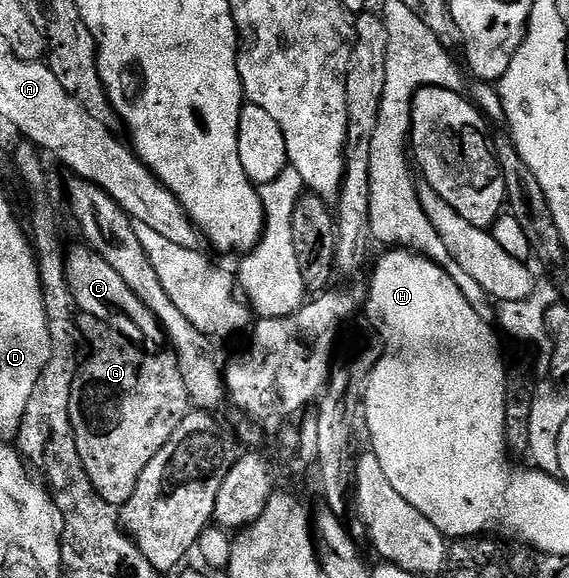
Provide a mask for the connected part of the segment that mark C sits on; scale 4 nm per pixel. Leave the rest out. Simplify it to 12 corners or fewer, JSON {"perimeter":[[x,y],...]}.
{"perimeter":[[85,244],[65,251],[75,307],[123,314],[154,345],[166,331],[152,308]]}

